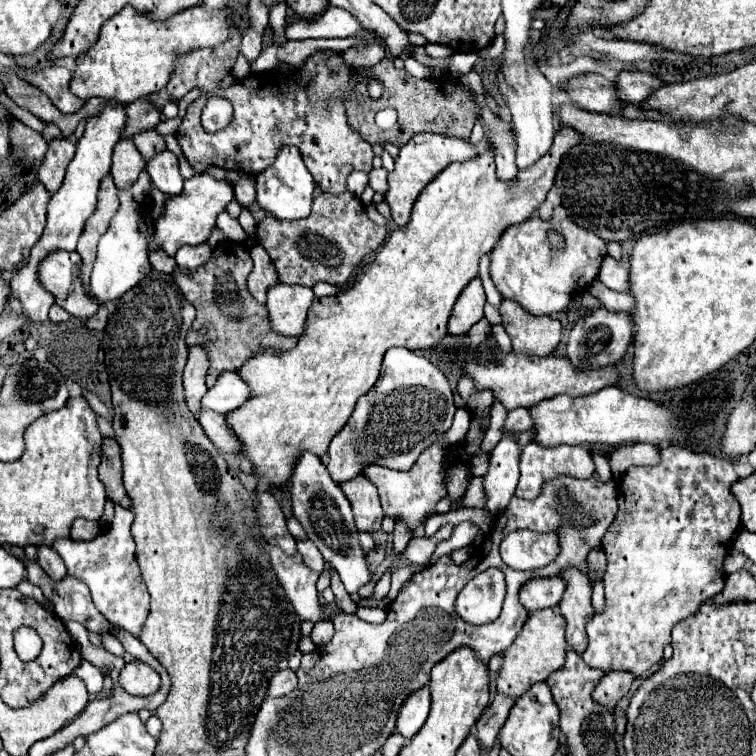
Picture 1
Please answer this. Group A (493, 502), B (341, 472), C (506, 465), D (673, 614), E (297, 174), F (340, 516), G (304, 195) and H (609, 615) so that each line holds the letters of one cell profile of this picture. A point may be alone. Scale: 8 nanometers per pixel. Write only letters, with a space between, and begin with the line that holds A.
A C
B
D H
E G
F

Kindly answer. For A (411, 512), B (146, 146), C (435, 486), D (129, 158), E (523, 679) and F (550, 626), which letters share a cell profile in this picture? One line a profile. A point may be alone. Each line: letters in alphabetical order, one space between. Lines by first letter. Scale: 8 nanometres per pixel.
A C
B
D
E F

